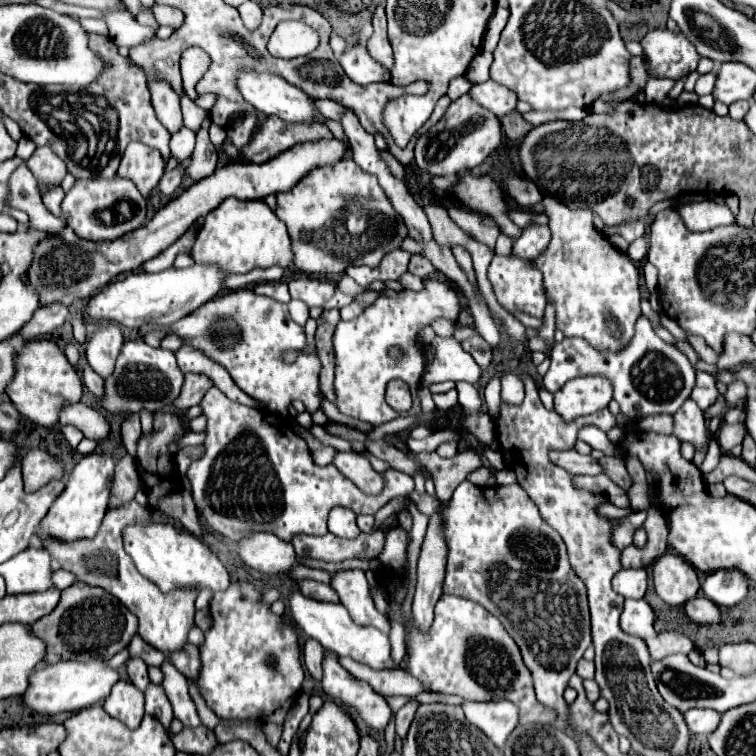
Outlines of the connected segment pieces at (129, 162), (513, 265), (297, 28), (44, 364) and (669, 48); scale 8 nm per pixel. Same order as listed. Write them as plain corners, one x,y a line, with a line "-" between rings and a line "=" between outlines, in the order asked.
130,142
122,156
118,176
132,180
146,198
150,190
158,186
158,180
164,174
164,166
166,162
156,148
150,148
140,142
=
494,256
490,268
488,268
488,280
494,288
494,294
504,310
510,314
524,312
536,318
544,316
546,308
546,294
544,294
544,282
540,276
540,270
530,260
520,260
516,256
=
284,20
275,28
267,48
272,56
284,60
308,56
318,48
318,32
304,22
=
28,340
16,352
16,374
6,386
6,394
16,410
40,426
56,426
58,412
64,402
78,402
82,396
82,380
74,366
66,360
64,352
54,340
=
648,30
642,38
644,58
648,62
648,74
654,78
678,80
696,70
700,54
692,48
692,42
682,32

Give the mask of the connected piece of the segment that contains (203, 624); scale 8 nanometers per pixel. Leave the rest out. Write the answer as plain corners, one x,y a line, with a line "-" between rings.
202,608
202,610
196,612
196,626
198,626
202,632
210,630
210,626
212,626
212,616
210,616
210,610
208,610
208,608

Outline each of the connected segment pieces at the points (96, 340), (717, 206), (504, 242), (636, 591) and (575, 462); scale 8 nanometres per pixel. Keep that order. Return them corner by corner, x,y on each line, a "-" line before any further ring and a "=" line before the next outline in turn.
114,322
100,324
98,330
90,334
86,340
86,360
88,364
102,376
110,376
114,370
116,356
124,344
122,328
=
713,199
686,202
678,208
680,218
684,220
686,228
692,232
706,232
718,226
730,225
734,216
726,203
718,203
=
503,233
497,238
495,253
497,255
510,255
512,251
513,240
=
622,568
612,580
614,590
624,598
642,598
646,594
646,584
648,576
642,568
=
568,450
568,452
550,452
550,460
558,466
562,466
564,470
576,474
576,476
596,476
596,474
604,474
604,468
600,464
600,460
592,458
592,456
582,456
576,450

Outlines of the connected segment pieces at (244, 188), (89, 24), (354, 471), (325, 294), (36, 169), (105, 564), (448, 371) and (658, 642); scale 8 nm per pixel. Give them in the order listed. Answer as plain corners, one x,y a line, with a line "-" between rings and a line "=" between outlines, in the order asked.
314,140
308,144
292,146
288,152
282,152
280,156
274,156
274,160
268,160
264,164
226,164
222,168
216,168
212,176
192,184
180,196
172,198
164,208
156,212
150,222
116,240
82,240
70,228
64,228
62,234
50,236
36,246
34,262
28,270
28,280
40,292
42,306
50,302
70,306
74,300
90,298
120,272
132,272
150,258
158,256
174,240
178,240
188,230
188,226
196,222
196,218
206,216
208,212
218,208
224,198
234,196
240,200
264,200
268,194
292,190
302,176
308,176
308,172
318,166
336,164
348,154
348,150
348,142
344,140
=
72,16
74,20
80,20
82,28
86,32
96,32
96,34
104,34
104,22
98,18
80,18
80,16
=
338,452
332,464
366,494
378,494
384,486
382,476
374,472
370,460
358,452
=
296,278
288,282
290,296
296,300
302,300
308,306
322,306
326,300
332,298
336,284
332,286
330,280
318,280
318,278
=
48,146
36,148
36,152
30,156
26,166
32,170
40,186
54,186
60,184
66,176
66,164
56,156
=
132,500
124,506
110,508
94,538
74,540
74,542
64,542
64,540
56,540
52,536
40,536
40,534
36,538
42,540
44,548
52,554
52,558
60,562
60,568
66,572
72,572
78,582
104,588
106,592
122,600
126,608
134,616
138,616
138,622
140,622
138,634
142,636
142,640
154,646
156,650
164,652
166,658
170,658
172,652
184,650
184,646
188,644
188,632
194,628
196,592
180,590
180,592
162,594
154,582
150,582
136,570
136,566
132,564
132,558
124,552
124,540
122,540
124,528
128,524
150,524
152,522
150,516
152,512
148,508
138,506
136,500
=
434,338
434,348
436,348
436,360
432,362
432,368
424,372
422,386
430,386
434,382
476,382
480,378
480,366
476,360
460,346
456,338
=
660,632
652,640
646,640
646,644
652,660
666,658
668,654
674,654
674,652
688,654
694,648
692,640
682,632

